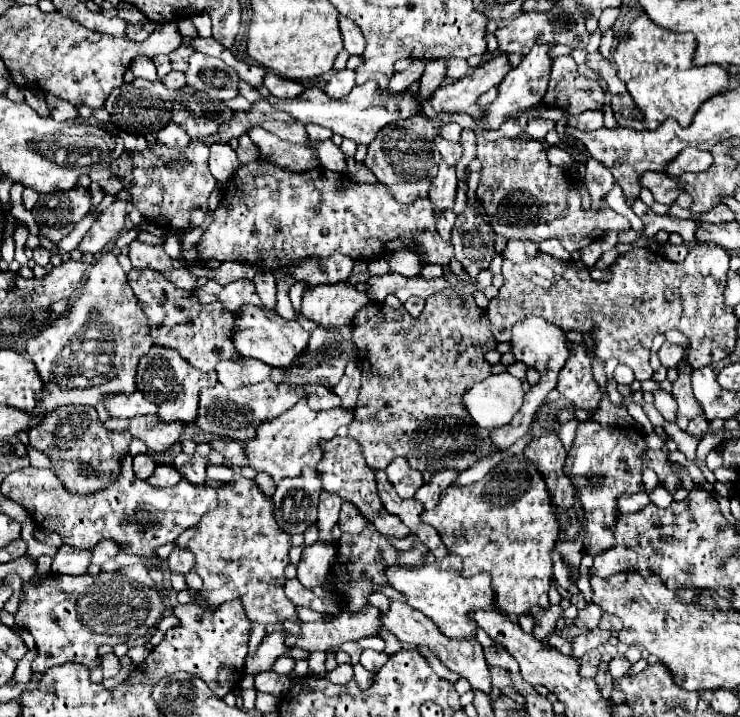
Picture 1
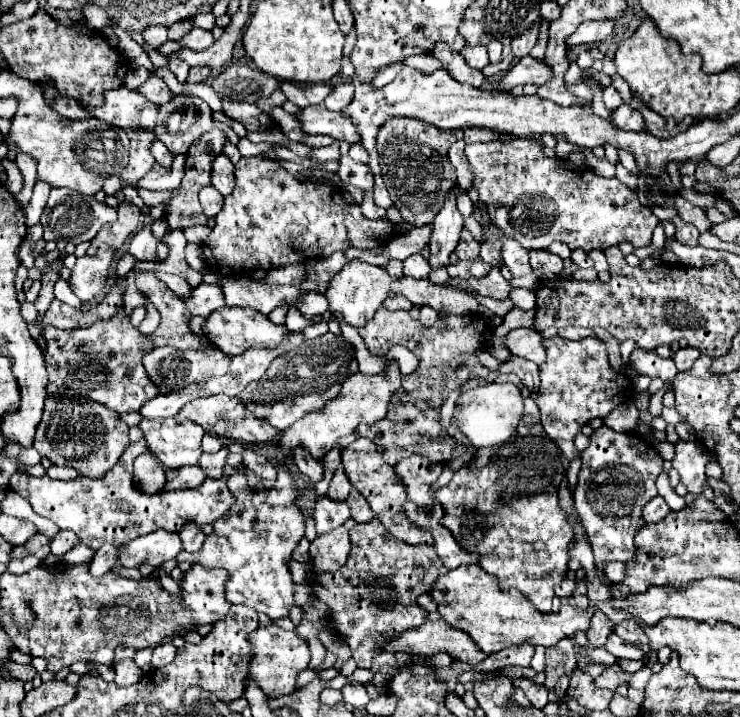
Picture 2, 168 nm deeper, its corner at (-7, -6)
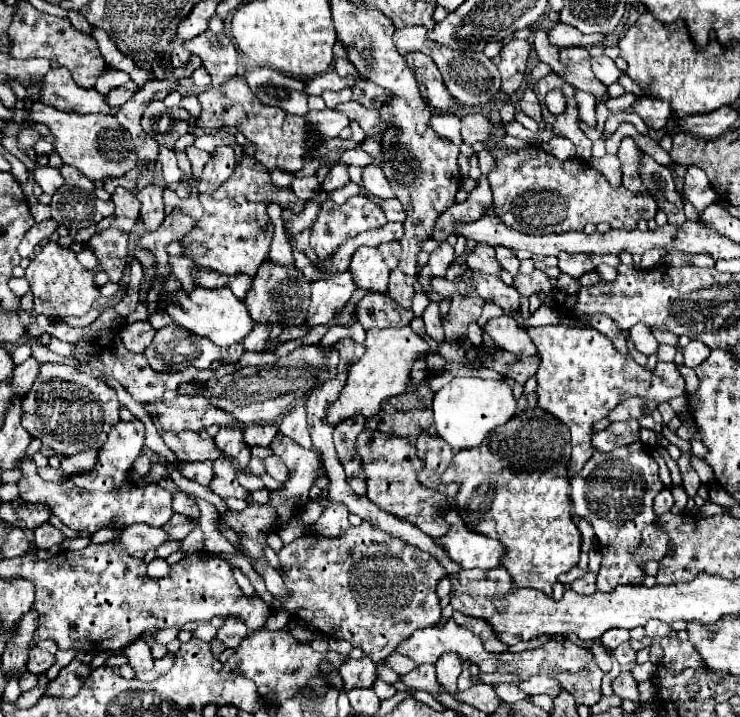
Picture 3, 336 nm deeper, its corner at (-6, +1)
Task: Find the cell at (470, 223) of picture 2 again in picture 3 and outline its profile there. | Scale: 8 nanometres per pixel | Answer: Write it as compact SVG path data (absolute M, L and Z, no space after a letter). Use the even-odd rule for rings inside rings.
M495 247L495 251L497 251L497 261L503 265L503 269L505 271L509 271L513 277L517 277L519 275L519 259L513 255L513 251L511 249L507 249L507 247Z

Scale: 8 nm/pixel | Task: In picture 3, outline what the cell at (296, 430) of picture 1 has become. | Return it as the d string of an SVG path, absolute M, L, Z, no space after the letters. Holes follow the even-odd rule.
M411 325L405 327L373 327L367 331L367 339L365 339L367 351L365 357L361 357L359 361L355 361L349 367L349 377L345 387L341 389L341 395L335 403L331 403L327 407L327 421L331 425L341 423L345 417L351 417L355 413L363 413L365 417L373 417L379 409L381 409L381 401L393 395L401 395L407 385L409 385L409 371L413 367L413 363L425 353L429 351L427 341L423 341L413 329Z

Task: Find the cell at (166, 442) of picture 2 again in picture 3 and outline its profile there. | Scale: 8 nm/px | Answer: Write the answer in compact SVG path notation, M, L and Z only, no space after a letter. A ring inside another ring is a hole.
M161 431L161 437L165 445L185 463L215 461L221 457L221 449L217 449L213 437L209 437L207 431L181 431L179 435Z

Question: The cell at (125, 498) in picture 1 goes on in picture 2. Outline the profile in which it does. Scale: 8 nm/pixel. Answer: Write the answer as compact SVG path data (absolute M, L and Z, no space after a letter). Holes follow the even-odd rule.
M146 440L132 442L120 456L118 464L100 480L76 478L76 480L52 480L48 476L34 478L26 472L16 472L10 478L10 490L26 498L34 512L52 520L60 530L72 530L82 544L98 548L98 544L126 544L142 534L156 530L180 532L182 524L196 522L198 526L212 524L218 516L226 514L234 504L234 496L226 486L226 478L206 480L202 486L178 492L146 494L134 486L132 462L146 452Z

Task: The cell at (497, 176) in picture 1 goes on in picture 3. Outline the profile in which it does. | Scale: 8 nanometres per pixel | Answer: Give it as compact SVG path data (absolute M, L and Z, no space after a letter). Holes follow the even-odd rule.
M487 147L495 153L495 169L489 173L489 183L495 199L495 215L501 217L501 221L521 233L529 235L547 235L547 233L567 233L567 231L583 231L587 223L609 223L613 229L637 229L639 219L653 219L657 213L657 203L649 193L631 193L625 187L611 189L607 179L591 169L587 161L581 161L579 157L559 161L555 155L543 151L541 147L521 149L521 151L499 151L495 147Z

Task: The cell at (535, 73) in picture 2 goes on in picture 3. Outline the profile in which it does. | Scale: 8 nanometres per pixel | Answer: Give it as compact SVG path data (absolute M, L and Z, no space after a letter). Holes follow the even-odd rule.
M585 47L563 49L561 51L561 63L567 69L567 75L563 79L569 85L573 85L575 89L591 93L597 99L597 103L607 103L611 99L609 91L607 91L607 85L597 81L593 71L591 71L589 49L585 49Z

